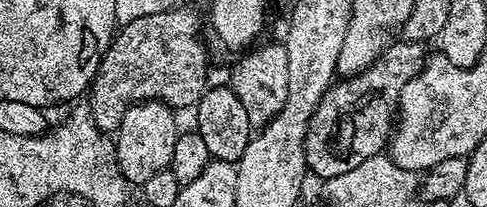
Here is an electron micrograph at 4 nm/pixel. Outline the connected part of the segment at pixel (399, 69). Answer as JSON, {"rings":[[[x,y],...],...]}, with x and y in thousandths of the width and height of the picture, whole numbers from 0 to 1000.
{"rings":[[[819,188],[803,208],[789,266],[737,367],[696,382],[671,425],[628,633],[632,812],[655,850],[655,874],[708,841],[795,710],[817,478],[830,415],[838,415],[842,382],[875,314],[875,232],[873,208],[844,213],[838,193]]]}

